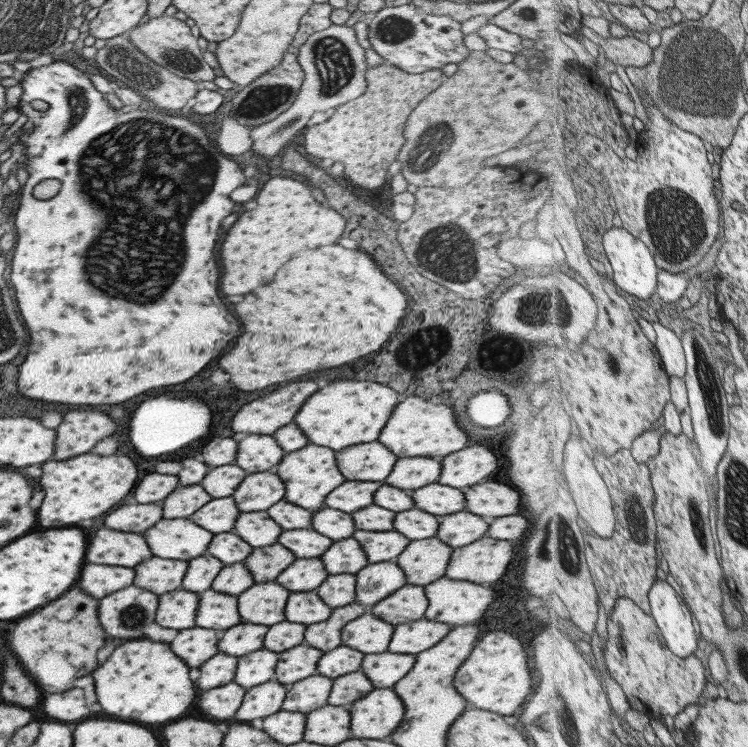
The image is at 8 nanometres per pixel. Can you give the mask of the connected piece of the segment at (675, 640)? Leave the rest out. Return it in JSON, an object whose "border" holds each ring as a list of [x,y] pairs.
{"border":[[[665,580],[656,582],[649,596],[652,606],[650,614],[656,618],[657,624],[664,634],[669,648],[681,658],[687,658],[693,655],[693,652],[697,650],[697,644],[699,644],[699,637],[701,636],[697,636],[697,632],[695,632],[697,622],[689,605],[683,600],[683,596],[669,582],[665,582]]]}

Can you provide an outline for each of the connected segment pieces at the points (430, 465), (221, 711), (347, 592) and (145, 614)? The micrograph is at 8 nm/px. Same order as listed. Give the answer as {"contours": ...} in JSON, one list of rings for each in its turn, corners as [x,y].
{"contours":[[[[399,458],[385,478],[393,488],[415,490],[435,482],[439,476],[439,462],[431,458]]],[[[229,682],[227,686],[221,686],[217,690],[207,690],[199,694],[197,706],[203,714],[217,718],[217,720],[229,720],[241,704],[245,690],[242,686],[235,686]]],[[[335,574],[335,576],[327,576],[325,582],[321,582],[321,586],[315,592],[327,606],[339,608],[353,602],[355,598],[353,586],[355,586],[353,574]]],[[[129,586],[99,600],[97,618],[113,638],[141,638],[143,628],[154,622],[157,596]]]]}

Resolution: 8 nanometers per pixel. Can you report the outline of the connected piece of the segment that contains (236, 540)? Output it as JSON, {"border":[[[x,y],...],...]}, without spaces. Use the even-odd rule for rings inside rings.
{"border":[[[234,532],[213,534],[206,553],[217,558],[223,565],[242,562],[249,557],[252,546],[245,544]]]}

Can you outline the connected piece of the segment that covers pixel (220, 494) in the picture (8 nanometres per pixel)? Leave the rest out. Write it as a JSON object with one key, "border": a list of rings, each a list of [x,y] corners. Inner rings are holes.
{"border":[[[227,464],[227,466],[217,466],[211,472],[205,474],[201,480],[201,488],[211,496],[211,498],[225,498],[231,496],[237,484],[245,478],[245,470],[239,466]]]}

